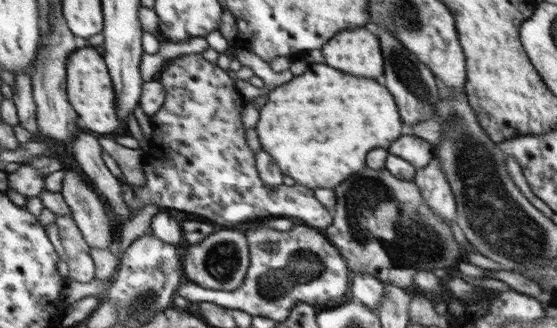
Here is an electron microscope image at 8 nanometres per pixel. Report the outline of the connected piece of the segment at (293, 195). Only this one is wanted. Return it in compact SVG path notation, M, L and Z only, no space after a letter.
M201 53L183 54L174 58L158 76L165 87L165 102L157 113L151 118L153 133L144 145L145 185L137 187L121 181L123 200L127 208L133 213L143 210L144 205L157 204L163 210L177 208L185 212L193 212L199 216L207 216L223 226L235 226L241 222L251 222L265 216L289 217L295 221L305 223L321 232L334 222L335 215L326 205L321 204L314 195L314 189L301 184L285 186L284 183L275 187L265 186L261 177L257 176L255 168L255 152L247 146L245 140L245 125L241 124L241 110L243 98L237 92L235 82L221 70L219 66L201 58Z

